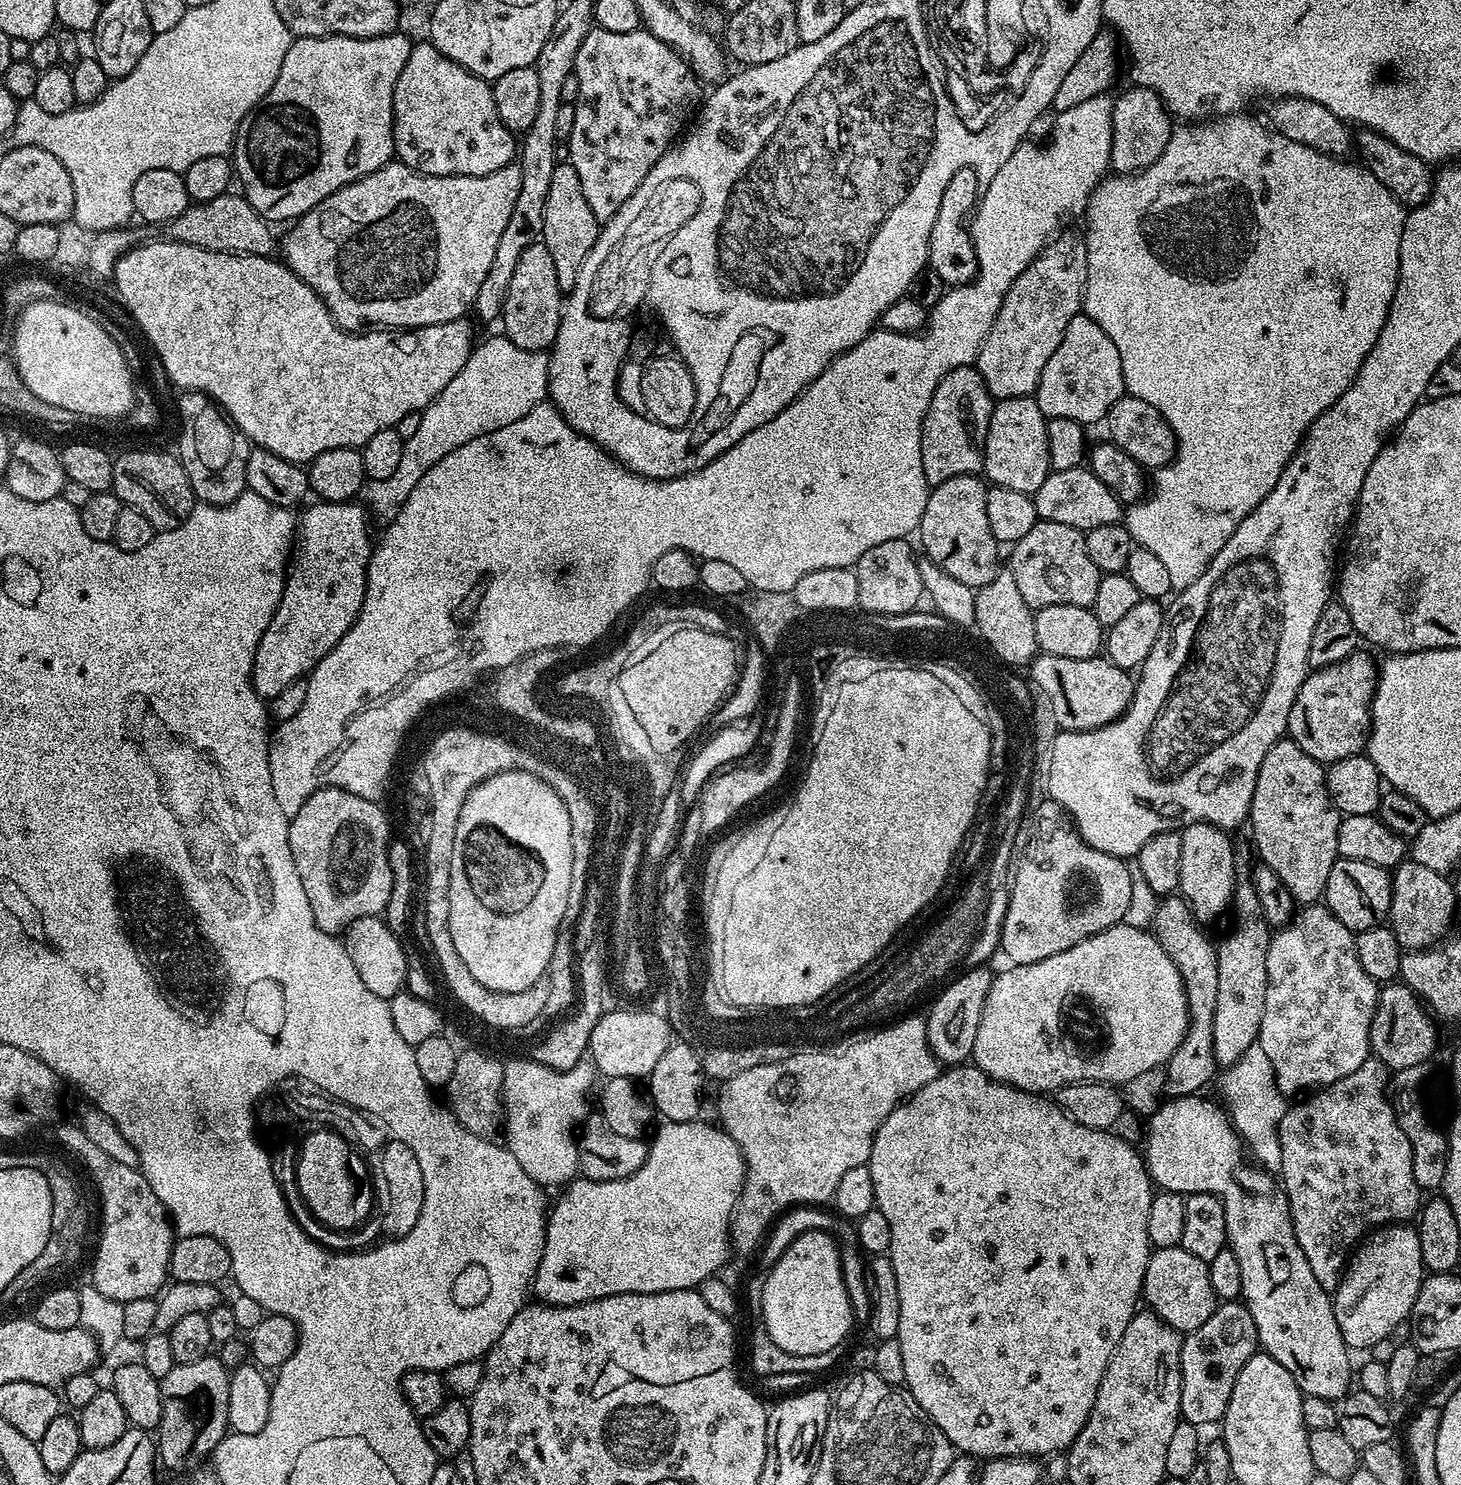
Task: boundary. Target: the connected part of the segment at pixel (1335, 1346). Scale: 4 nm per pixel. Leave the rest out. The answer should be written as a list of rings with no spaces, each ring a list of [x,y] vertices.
[[[1197,1094],[1165,1099],[1157,1112],[1147,1117],[1148,1137],[1144,1140],[1142,1155],[1148,1165],[1148,1177],[1157,1189],[1165,1192],[1205,1192],[1220,1197],[1226,1210],[1227,1247],[1231,1248],[1234,1258],[1238,1258],[1238,1266],[1242,1269],[1240,1294],[1243,1304],[1250,1310],[1250,1318],[1254,1318],[1259,1347],[1290,1370],[1304,1396],[1339,1402],[1353,1387],[1354,1364],[1352,1368],[1352,1360],[1348,1357],[1350,1349],[1344,1343],[1342,1330],[1338,1330],[1332,1296],[1318,1286],[1318,1278],[1314,1278],[1310,1262],[1306,1262],[1306,1254],[1302,1254],[1302,1246],[1298,1246],[1283,1187],[1275,1179],[1272,1181],[1263,1167],[1249,1163],[1246,1149],[1227,1112],[1215,1099],[1203,1100],[1202,1097]]]

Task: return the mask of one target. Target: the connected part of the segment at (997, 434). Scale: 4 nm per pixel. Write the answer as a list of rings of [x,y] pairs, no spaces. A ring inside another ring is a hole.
[[[1032,396],[995,401],[984,443],[983,475],[995,486],[1006,486],[1006,490],[1036,493],[1050,471],[1050,450],[1046,442],[1048,422]]]

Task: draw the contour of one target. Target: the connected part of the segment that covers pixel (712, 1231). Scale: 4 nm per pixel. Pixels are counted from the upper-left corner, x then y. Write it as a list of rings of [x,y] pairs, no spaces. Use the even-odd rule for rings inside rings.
[[[704,1118],[690,1122],[664,1122],[657,1130],[656,1137],[648,1144],[646,1162],[634,1174],[617,1180],[585,1180],[577,1178],[563,1189],[564,1192],[551,1205],[547,1215],[546,1238],[542,1246],[542,1258],[538,1270],[532,1279],[531,1295],[541,1304],[554,1306],[574,1306],[591,1300],[610,1298],[614,1294],[654,1294],[655,1292],[673,1292],[674,1290],[699,1289],[706,1278],[717,1275],[720,1267],[728,1260],[730,1252],[730,1229],[734,1219],[736,1203],[740,1200],[740,1191],[744,1189],[744,1155],[740,1147],[730,1138],[730,1134],[715,1123],[707,1124]]]

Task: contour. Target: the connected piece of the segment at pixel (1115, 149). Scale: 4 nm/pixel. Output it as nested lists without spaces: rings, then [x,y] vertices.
[[[1128,86],[1128,89],[1112,102],[1112,163],[1113,173],[1130,176],[1144,172],[1151,164],[1162,158],[1166,142],[1170,142],[1174,120],[1162,98],[1149,88]]]

